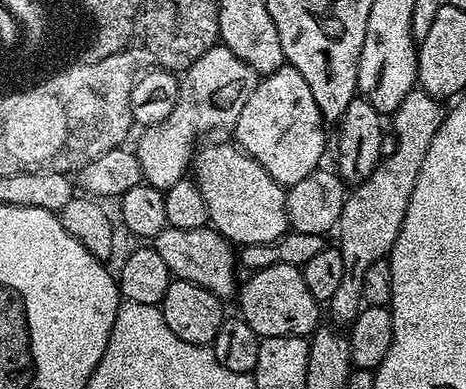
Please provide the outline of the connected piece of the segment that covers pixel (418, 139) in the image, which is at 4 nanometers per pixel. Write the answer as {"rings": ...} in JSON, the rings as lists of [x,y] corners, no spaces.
{"rings":[[[420,88],[412,90],[391,115],[391,133],[397,140],[395,152],[382,158],[371,176],[356,183],[348,191],[341,219],[335,227],[338,238],[336,241],[343,256],[343,276],[339,280],[339,289],[335,291],[335,296],[331,296],[327,303],[328,317],[330,314],[338,327],[348,327],[357,319],[363,305],[363,278],[367,268],[377,259],[388,259],[389,249],[399,236],[399,228],[403,224],[403,216],[407,216],[407,204],[411,200],[423,156],[427,156],[427,148],[431,148],[431,140],[443,117],[441,106],[438,99],[424,94]]]}

